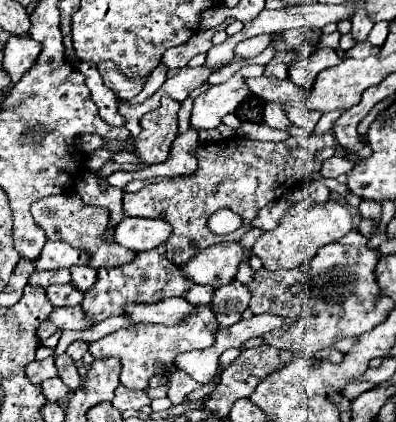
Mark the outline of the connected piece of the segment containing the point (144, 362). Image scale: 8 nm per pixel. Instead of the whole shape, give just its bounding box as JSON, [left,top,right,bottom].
[89,305,219,391]

